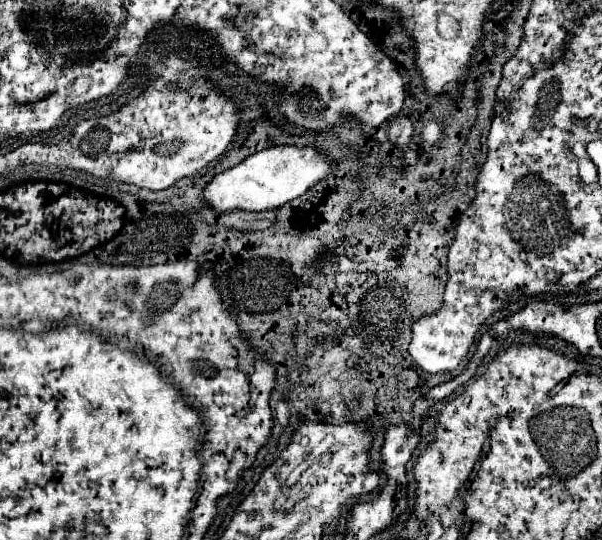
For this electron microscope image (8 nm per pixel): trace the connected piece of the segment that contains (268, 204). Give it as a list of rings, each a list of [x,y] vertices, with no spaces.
[[[274,146],[262,152],[256,152],[236,164],[234,168],[214,176],[202,190],[200,198],[216,214],[226,214],[234,210],[244,212],[270,212],[282,204],[302,196],[312,184],[320,182],[330,174],[334,166],[332,158],[318,154],[314,148],[296,148],[296,146]]]

